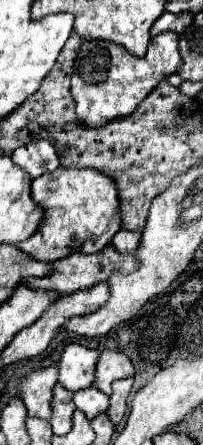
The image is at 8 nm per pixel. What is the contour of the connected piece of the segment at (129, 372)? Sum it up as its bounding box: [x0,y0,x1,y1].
[95,351,135,395]

